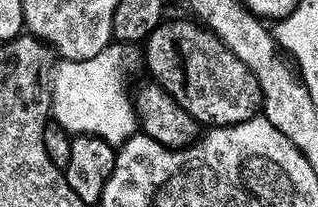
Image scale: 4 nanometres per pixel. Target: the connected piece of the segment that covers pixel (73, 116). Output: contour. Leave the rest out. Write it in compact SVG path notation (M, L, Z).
M114 44L106 48L95 60L86 62L62 61L56 67L57 75L51 81L53 91L52 117L69 133L69 136L90 134L96 138L105 138L114 148L125 145L139 130L139 119L134 99L129 98L125 87L125 77L139 62L139 54L133 48Z

